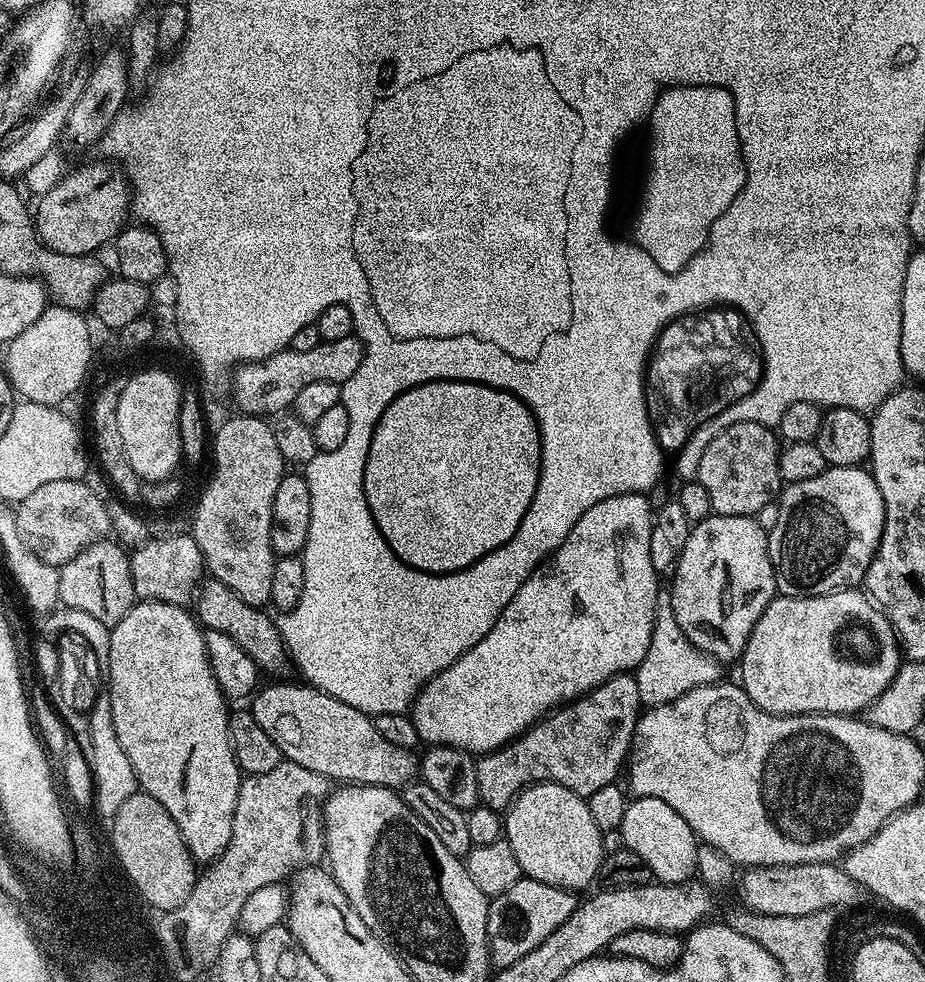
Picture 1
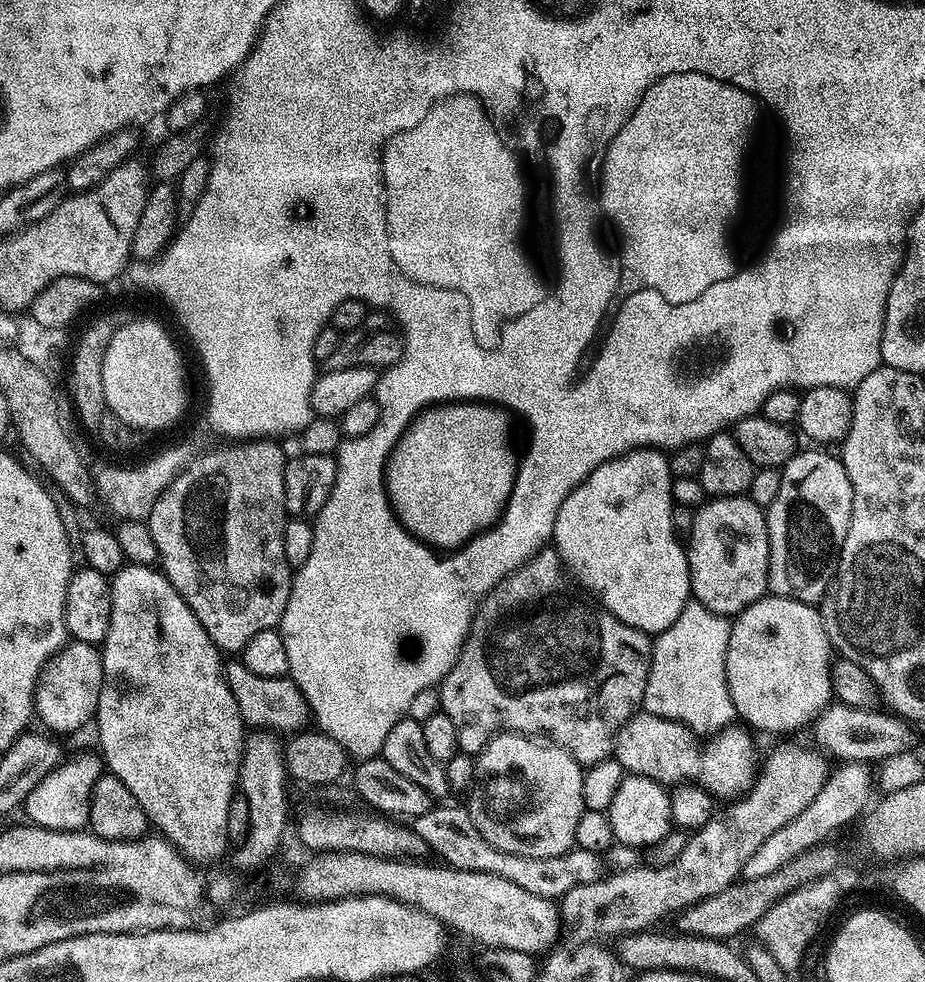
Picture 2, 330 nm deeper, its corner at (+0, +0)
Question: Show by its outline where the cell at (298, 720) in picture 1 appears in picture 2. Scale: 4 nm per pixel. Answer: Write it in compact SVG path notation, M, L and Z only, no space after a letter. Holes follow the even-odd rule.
M239 659L223 665L224 681L234 694L234 702L238 702L238 714L242 714L245 725L252 730L271 730L277 734L295 734L305 727L310 719L306 698L298 690L298 686L288 676L278 678L262 678L262 674L254 674Z

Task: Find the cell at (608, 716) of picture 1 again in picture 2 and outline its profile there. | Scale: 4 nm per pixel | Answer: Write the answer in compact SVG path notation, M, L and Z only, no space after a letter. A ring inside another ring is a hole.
M545 546L541 548L523 566L513 570L509 576L501 578L484 595L484 599L480 601L480 605L476 607L476 612L472 616L472 625L461 648L459 660L438 685L440 708L450 718L450 722L454 722L454 730L458 730L459 751L478 754L497 732L505 730L525 734L545 732L548 735L545 737L551 743L568 751L581 766L597 764L609 759L616 746L618 730L622 730L624 723L635 716L638 709L643 705L646 694L646 678L650 678L653 637L640 631L641 629L637 626L626 626L626 622L619 620L614 613L607 612L595 595L589 594L579 583L573 582L570 579L570 572L563 557L560 556L555 547Z

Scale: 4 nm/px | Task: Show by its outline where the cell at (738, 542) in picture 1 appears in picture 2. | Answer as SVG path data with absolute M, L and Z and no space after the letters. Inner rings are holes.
M747 495L717 496L701 504L695 513L692 532L686 537L692 596L718 614L735 617L768 592L768 518L765 509L759 508Z

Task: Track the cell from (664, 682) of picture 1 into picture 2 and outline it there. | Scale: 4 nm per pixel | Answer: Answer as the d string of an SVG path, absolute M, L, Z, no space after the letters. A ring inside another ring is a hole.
M694 598L652 642L650 678L646 678L643 711L686 727L697 737L723 732L737 719L726 682L726 646L732 620L702 606Z

